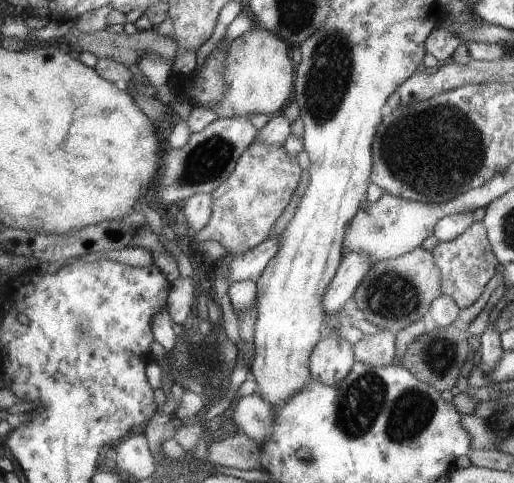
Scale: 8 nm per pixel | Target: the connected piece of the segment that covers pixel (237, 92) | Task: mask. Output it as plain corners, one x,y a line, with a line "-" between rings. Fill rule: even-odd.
262,26
233,40
225,69
229,91
214,108
221,118
246,117
252,113
273,116
286,108
295,90
296,63
292,61
291,47
284,37

